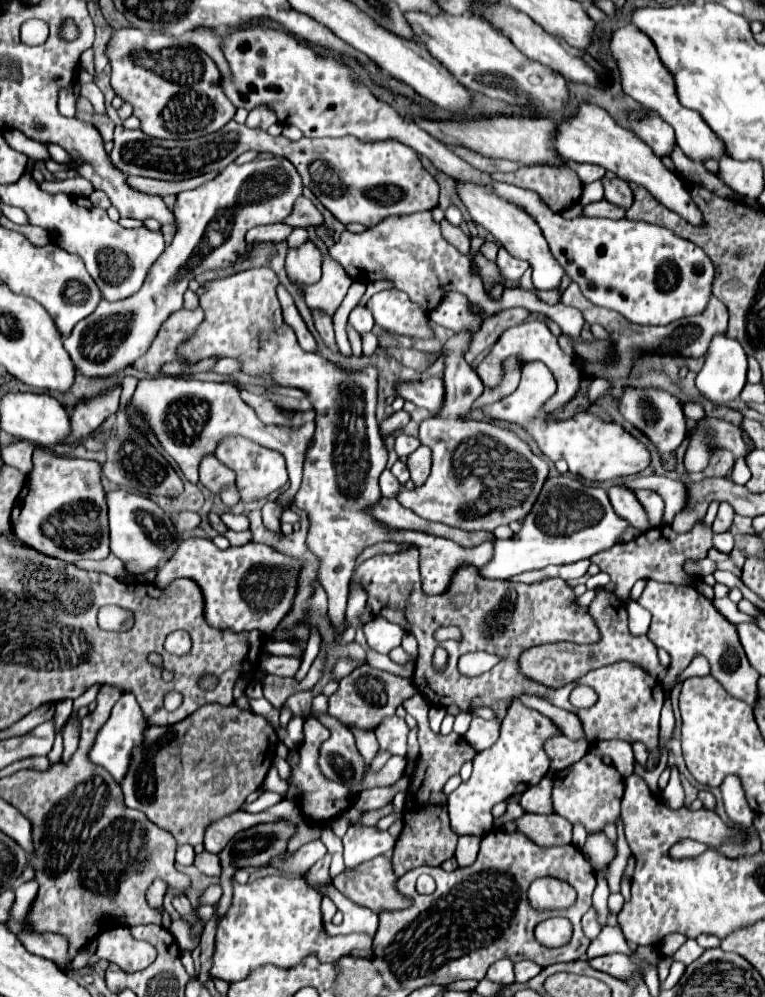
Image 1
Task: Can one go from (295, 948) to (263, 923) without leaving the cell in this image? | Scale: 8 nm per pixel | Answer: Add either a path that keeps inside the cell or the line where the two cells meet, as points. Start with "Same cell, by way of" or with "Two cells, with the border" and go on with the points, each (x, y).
Same cell, by way of (280, 934)

